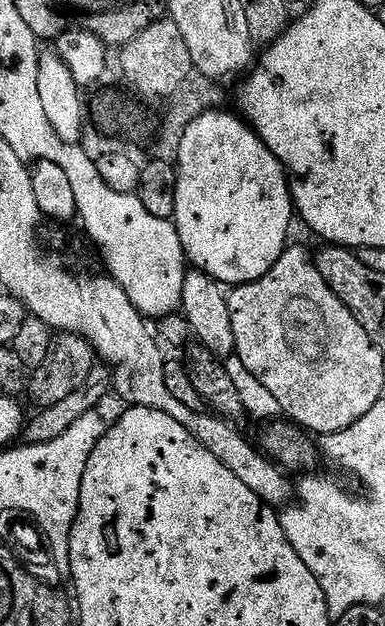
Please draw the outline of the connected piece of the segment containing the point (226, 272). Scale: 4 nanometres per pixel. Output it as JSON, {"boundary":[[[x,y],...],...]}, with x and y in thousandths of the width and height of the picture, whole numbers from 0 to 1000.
{"boundary":[[[532,176],[522,184],[501,184],[483,201],[455,262],[460,300],[447,355],[465,372],[483,415],[509,431],[566,446],[577,455],[623,455],[673,449],[673,442],[691,439],[714,417],[725,417],[753,387],[751,355],[766,350],[766,332],[735,262],[623,182],[584,176]]]}

